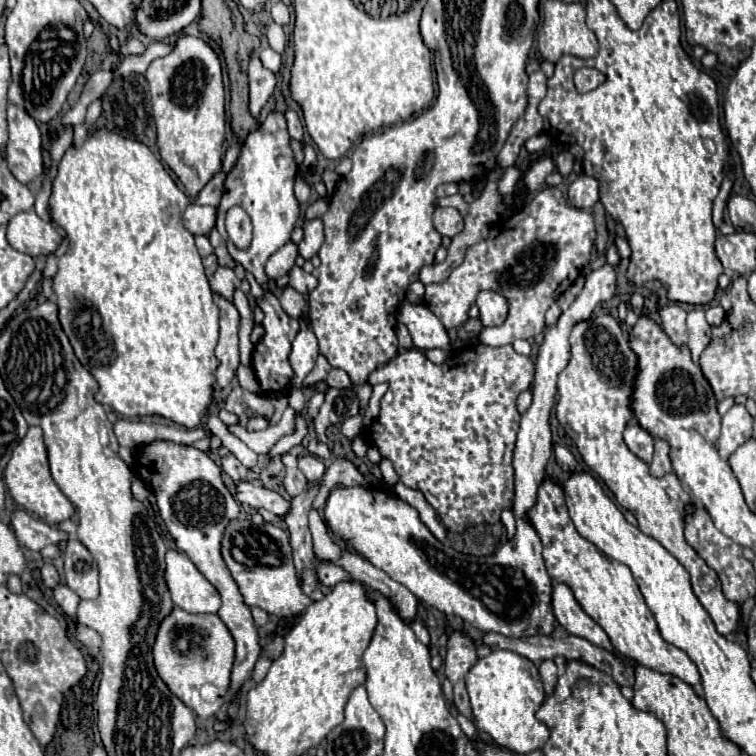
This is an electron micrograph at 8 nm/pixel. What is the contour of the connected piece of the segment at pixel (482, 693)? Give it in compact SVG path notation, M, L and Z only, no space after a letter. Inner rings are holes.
M493 650L469 670L465 684L471 698L475 728L489 734L499 746L513 754L529 754L547 742L549 728L535 718L535 712L545 700L545 692L537 666L531 660L511 650Z

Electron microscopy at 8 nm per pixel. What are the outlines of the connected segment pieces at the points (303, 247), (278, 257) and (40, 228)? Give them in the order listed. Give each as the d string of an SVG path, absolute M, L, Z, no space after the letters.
M313 218L313 220L303 220L303 240L299 242L299 254L309 260L313 254L319 252L321 244L323 244L323 222L321 218Z
M287 242L283 248L279 248L265 264L265 274L269 276L269 280L285 276L295 266L295 256L297 256L297 246L293 242Z
M35 210L19 212L7 226L9 244L33 258L49 256L61 244L61 234L45 220L41 220Z

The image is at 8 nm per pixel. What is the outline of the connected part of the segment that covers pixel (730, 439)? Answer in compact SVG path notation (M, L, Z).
M735 404L725 416L721 426L721 436L717 440L719 456L727 460L743 442L751 438L753 428L753 416L747 412L743 404Z

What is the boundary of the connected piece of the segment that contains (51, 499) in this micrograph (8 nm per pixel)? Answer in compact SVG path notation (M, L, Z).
M29 426L25 438L13 450L13 458L9 460L5 468L5 482L7 482L9 494L15 500L15 504L23 506L27 512L39 516L47 524L57 524L61 520L67 520L75 512L75 508L71 510L71 502L67 500L67 496L59 490L55 480L51 478L49 464L47 464L47 452L43 444L43 430L39 426Z

